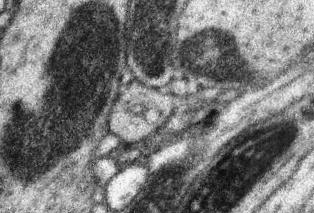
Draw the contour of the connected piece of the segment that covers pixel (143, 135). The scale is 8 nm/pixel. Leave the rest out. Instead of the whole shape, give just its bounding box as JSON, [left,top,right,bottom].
[108,80,174,147]

